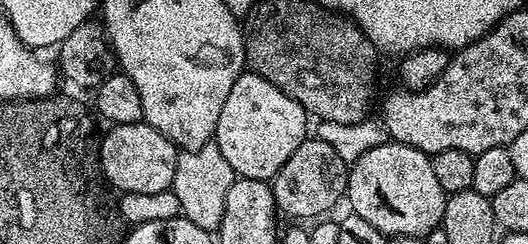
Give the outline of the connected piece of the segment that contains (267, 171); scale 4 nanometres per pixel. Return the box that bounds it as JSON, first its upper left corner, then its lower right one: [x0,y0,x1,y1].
[215,70,307,181]

